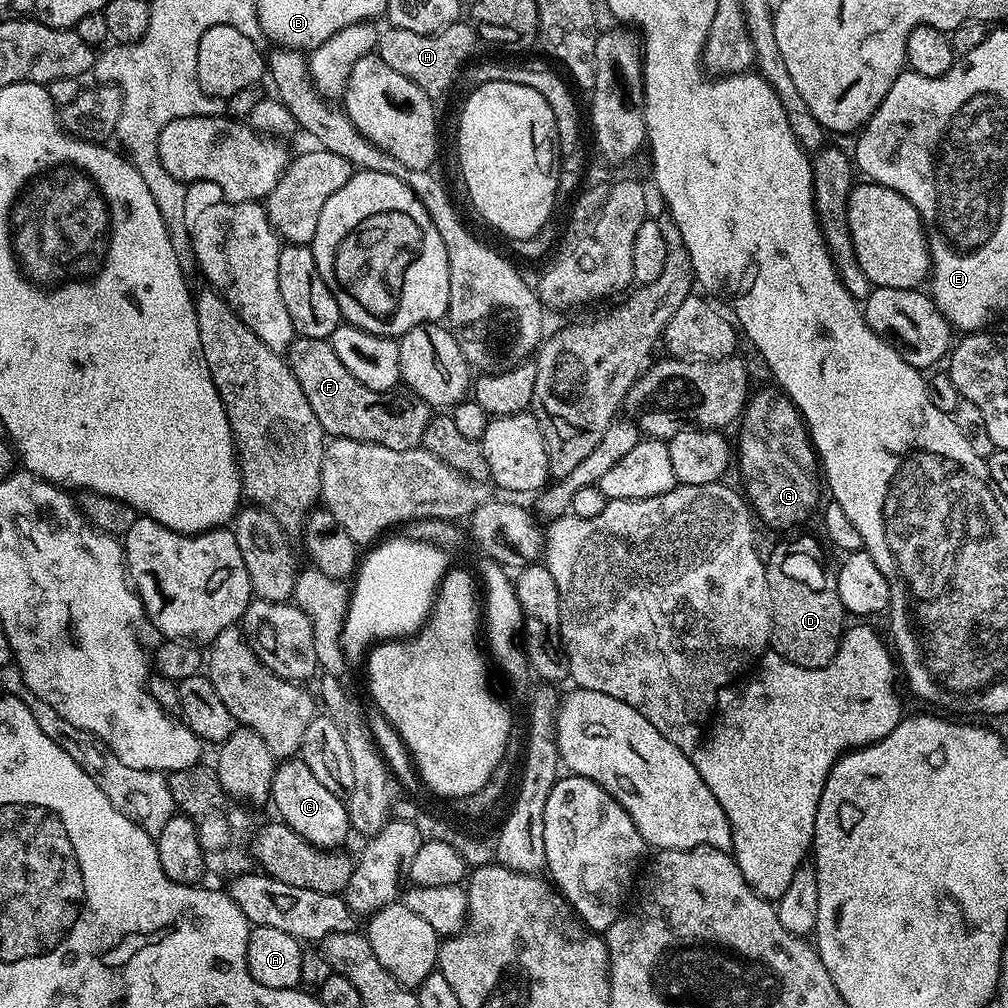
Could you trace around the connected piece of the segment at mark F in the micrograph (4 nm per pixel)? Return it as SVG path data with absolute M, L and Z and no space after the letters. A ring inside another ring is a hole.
M305 336L293 339L286 353L286 359L294 378L298 378L298 386L302 386L302 394L306 394L306 402L310 402L310 410L314 410L314 418L318 418L318 422L324 427L329 437L356 439L363 443L380 443L391 450L406 451L421 447L426 426L434 415L433 409L422 398L413 396L404 390L375 392L362 386L362 382L358 382L354 374L350 374L346 366L342 366L342 362L338 362L338 354L334 354L328 340L306 338Z

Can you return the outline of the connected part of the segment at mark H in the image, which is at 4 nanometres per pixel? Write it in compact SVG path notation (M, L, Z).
M468 22L451 24L434 34L414 34L414 30L402 30L391 26L385 27L385 29L385 32L383 29L379 33L376 42L376 52L382 58L382 62L386 62L386 66L390 66L390 70L398 70L398 74L410 78L410 82L414 82L424 93L433 98L439 98L455 80L457 83L458 77L466 64L464 59L471 54L472 47L478 44L476 29Z

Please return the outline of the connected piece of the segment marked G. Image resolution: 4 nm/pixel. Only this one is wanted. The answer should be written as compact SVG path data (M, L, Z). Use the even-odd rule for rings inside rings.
M771 386L772 388L764 388L761 392L753 391L748 397L748 402L744 406L743 413L738 421L738 429L740 428L740 441L734 444L734 460L740 463L740 480L744 483L744 488L742 487L743 495L746 497L747 503L750 505L751 511L754 513L755 519L760 520L764 524L769 524L772 528L792 528L795 524L800 524L812 511L817 508L821 503L820 500L820 488L822 492L822 480L818 475L818 457L816 455L816 450L812 446L812 438L808 435L808 426L804 422L804 417L800 415L800 412L796 408L796 403L793 400L784 395L780 391L779 387Z

